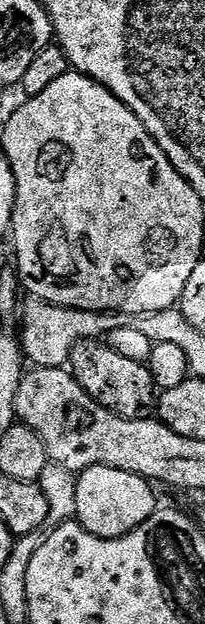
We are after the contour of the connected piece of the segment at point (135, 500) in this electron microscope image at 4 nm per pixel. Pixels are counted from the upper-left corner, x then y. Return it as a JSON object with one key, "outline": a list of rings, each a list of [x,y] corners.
{"outline":[[[92,466],[77,473],[76,520],[92,534],[105,540],[120,538],[136,526],[148,522],[148,518],[159,507],[154,497],[155,485],[142,476],[112,466]]]}

